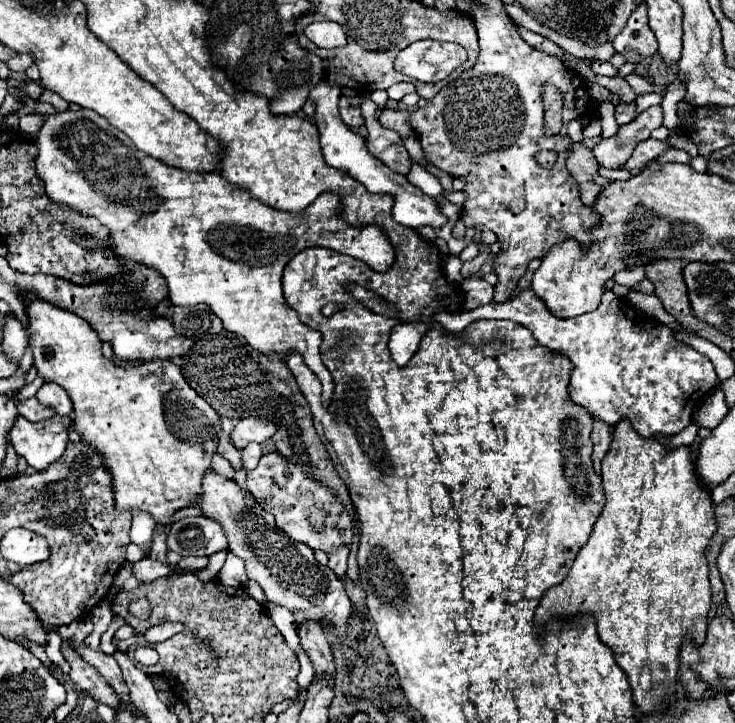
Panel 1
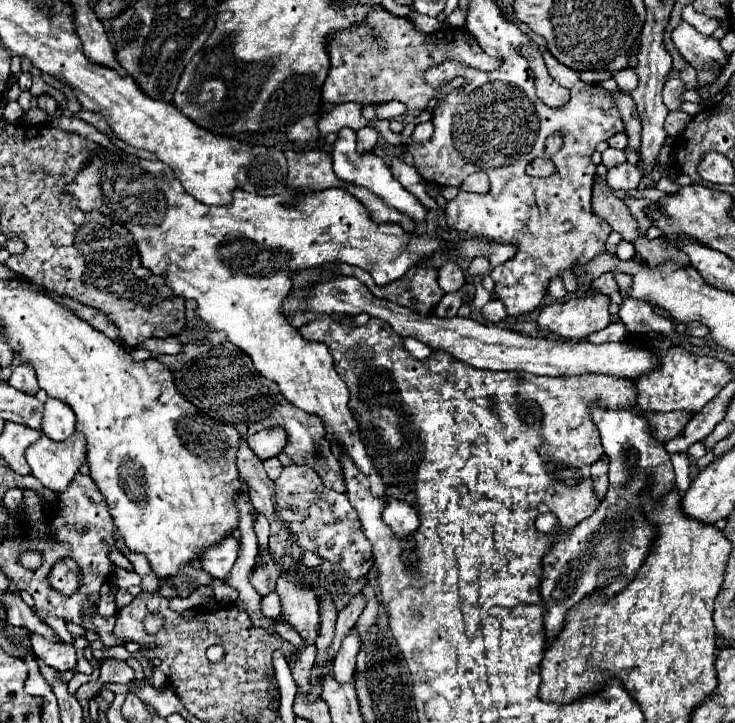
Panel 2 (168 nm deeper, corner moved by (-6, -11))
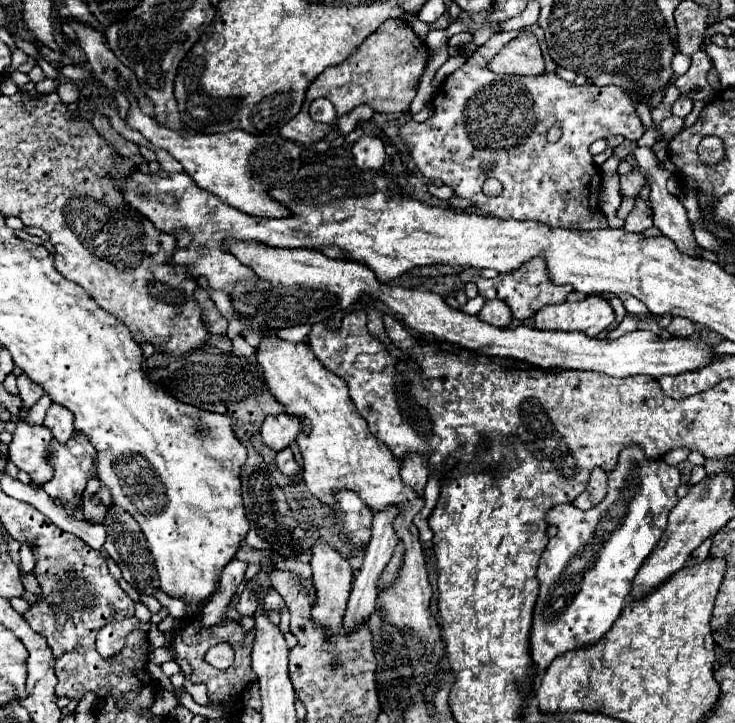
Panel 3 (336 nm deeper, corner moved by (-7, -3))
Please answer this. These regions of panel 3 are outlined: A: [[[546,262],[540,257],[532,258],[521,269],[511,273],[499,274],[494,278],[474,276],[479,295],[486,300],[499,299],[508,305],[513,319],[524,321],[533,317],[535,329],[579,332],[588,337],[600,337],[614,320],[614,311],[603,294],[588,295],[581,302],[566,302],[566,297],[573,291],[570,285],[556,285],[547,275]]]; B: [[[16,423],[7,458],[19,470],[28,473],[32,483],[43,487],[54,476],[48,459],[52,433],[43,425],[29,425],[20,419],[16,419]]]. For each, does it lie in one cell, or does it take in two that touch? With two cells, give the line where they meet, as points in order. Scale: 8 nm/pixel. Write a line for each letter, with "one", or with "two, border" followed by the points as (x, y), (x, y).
A: two, border (565, 302), (545, 304), (533, 316)
B: one

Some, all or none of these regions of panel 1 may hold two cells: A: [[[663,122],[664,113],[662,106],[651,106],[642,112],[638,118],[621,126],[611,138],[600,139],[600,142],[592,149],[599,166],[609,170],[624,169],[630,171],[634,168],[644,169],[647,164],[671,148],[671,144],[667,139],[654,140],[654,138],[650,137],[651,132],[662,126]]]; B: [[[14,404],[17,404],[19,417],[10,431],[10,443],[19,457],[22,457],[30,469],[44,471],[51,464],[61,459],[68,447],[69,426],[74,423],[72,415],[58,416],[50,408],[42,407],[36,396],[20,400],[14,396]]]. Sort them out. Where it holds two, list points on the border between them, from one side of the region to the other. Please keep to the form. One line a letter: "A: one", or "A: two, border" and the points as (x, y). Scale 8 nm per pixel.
A: two, border (649, 137), (641, 141), (632, 150), (624, 163), (624, 168)
B: two, border (19, 415), (30, 421), (40, 421), (53, 416)

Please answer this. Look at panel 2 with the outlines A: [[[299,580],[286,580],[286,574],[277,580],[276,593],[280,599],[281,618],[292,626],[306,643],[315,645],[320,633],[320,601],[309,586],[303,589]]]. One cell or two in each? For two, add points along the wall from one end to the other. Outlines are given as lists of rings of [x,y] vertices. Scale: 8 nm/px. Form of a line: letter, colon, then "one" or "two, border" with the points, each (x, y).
A: one

